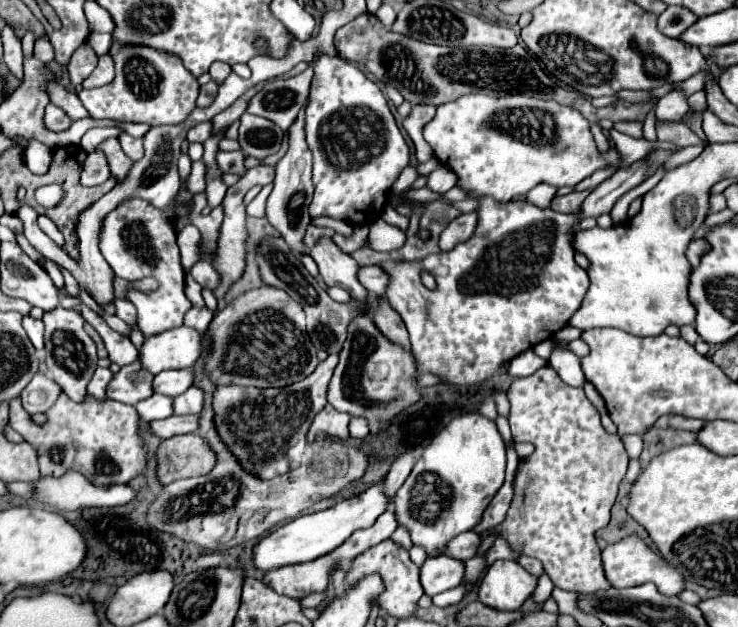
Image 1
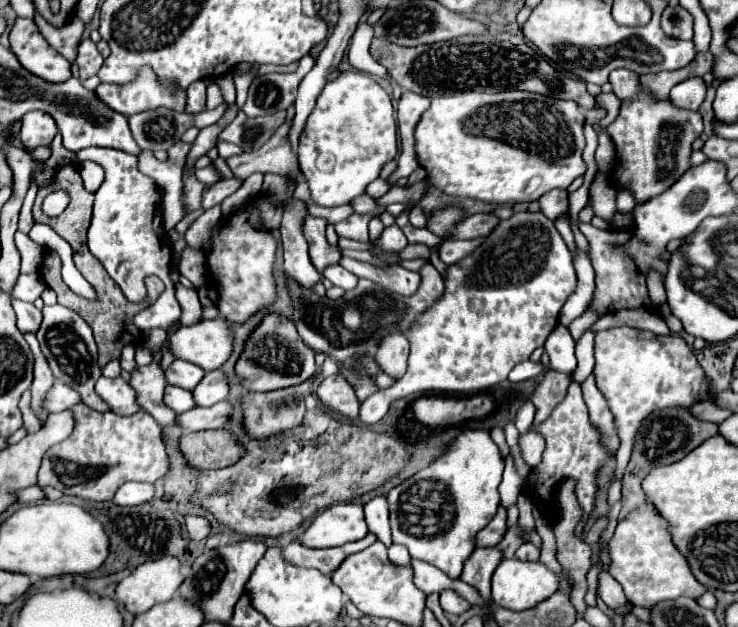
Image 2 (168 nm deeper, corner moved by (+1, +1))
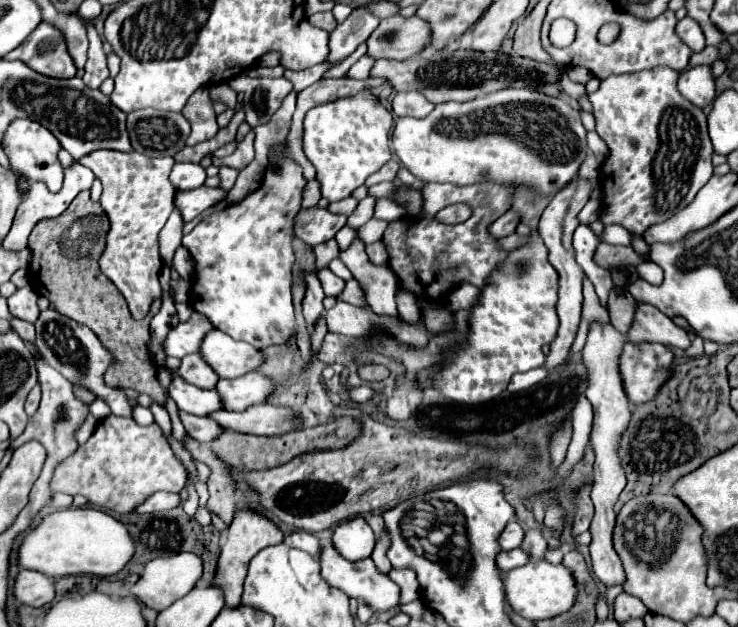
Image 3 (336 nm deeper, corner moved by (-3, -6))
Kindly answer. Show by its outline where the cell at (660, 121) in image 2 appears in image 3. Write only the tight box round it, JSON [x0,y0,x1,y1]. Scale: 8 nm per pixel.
[590,67,714,235]

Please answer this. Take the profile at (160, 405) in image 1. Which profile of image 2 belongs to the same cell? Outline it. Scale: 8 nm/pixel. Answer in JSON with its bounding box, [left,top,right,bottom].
[164,386,194,414]

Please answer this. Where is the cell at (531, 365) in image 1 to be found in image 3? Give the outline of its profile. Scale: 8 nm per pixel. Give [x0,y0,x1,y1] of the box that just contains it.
[508,367,548,393]

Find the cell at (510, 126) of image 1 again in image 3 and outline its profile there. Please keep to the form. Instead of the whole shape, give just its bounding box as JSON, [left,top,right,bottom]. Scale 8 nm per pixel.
[392,87,588,195]

